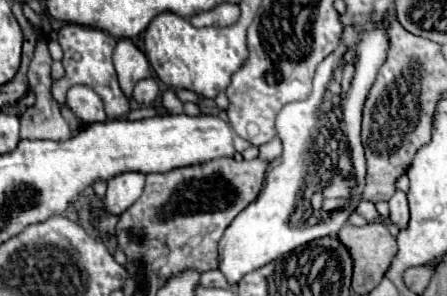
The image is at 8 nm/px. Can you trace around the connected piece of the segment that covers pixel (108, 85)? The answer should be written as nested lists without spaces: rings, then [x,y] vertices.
[[[65,24],[57,32],[57,42],[63,50],[61,62],[63,62],[65,74],[61,80],[53,82],[53,88],[51,88],[53,98],[59,104],[65,104],[67,90],[75,84],[83,84],[83,86],[89,86],[91,90],[95,90],[99,94],[99,98],[103,100],[105,112],[107,112],[107,120],[115,120],[115,118],[125,116],[129,112],[129,100],[125,98],[125,94],[121,92],[121,88],[117,84],[117,74],[115,74],[115,68],[111,62],[117,38],[103,32],[103,30],[97,30],[97,28],[87,28],[87,26],[79,26],[79,24]]]

